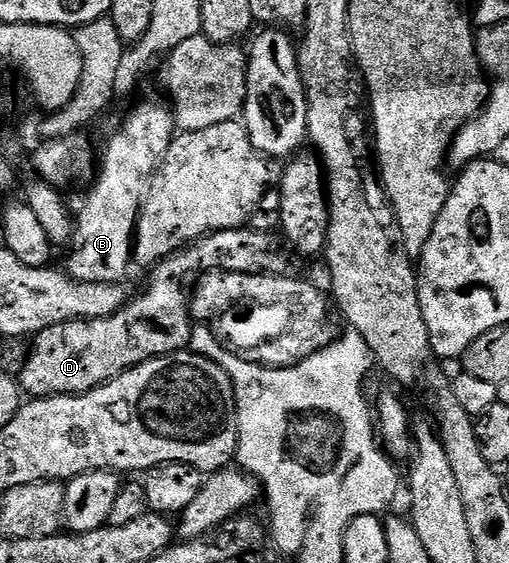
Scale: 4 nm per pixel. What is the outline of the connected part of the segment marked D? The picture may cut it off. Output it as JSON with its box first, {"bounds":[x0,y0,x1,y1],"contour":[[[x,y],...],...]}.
{"bounds":[20,226,287,398],"contour":[[[250,226],[212,232],[208,236],[203,236],[201,240],[194,241],[154,268],[154,277],[151,278],[150,285],[143,290],[142,297],[134,305],[131,303],[114,316],[102,319],[66,321],[34,336],[32,340],[34,349],[31,350],[22,372],[20,371],[20,383],[23,389],[34,398],[79,396],[82,392],[91,392],[93,388],[102,387],[103,384],[122,376],[139,364],[155,360],[157,356],[171,356],[174,352],[189,349],[192,331],[191,297],[182,289],[182,280],[188,279],[189,276],[194,278],[199,274],[216,271],[281,276],[287,271],[285,251],[287,252],[287,249],[277,235],[259,232]]]}

